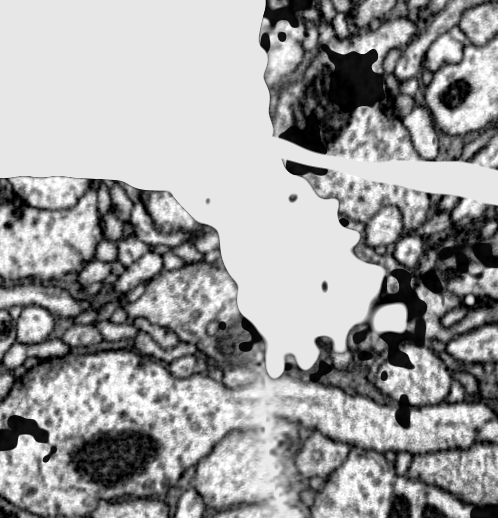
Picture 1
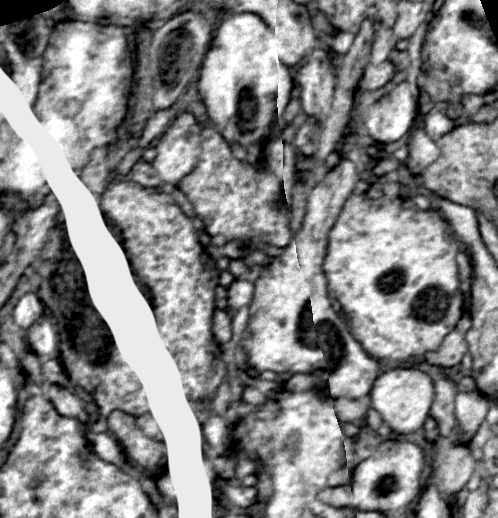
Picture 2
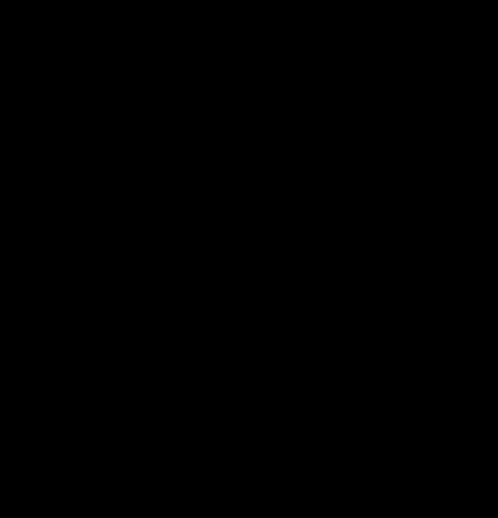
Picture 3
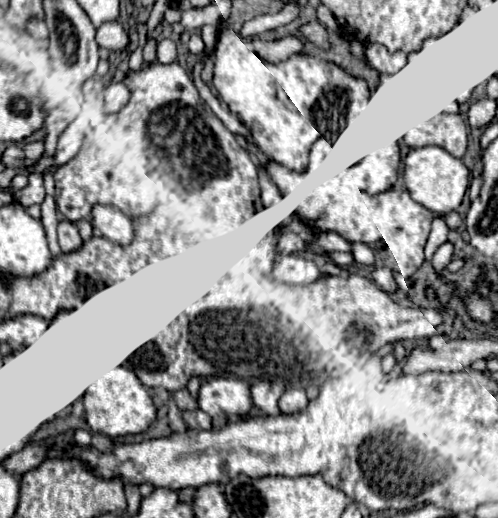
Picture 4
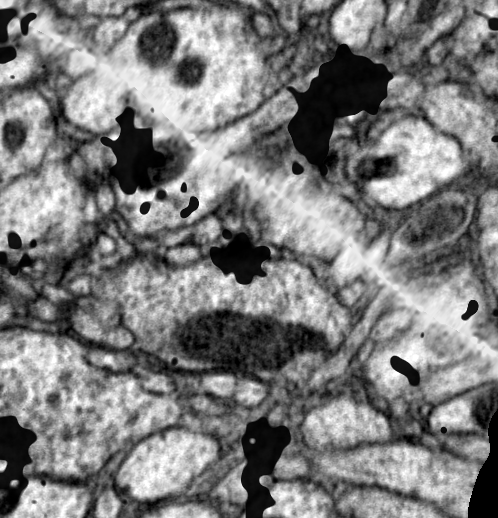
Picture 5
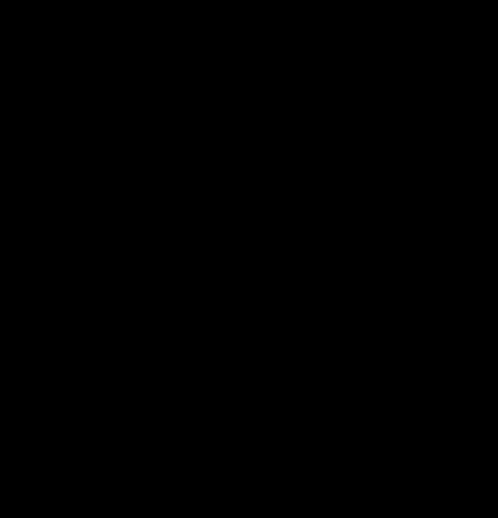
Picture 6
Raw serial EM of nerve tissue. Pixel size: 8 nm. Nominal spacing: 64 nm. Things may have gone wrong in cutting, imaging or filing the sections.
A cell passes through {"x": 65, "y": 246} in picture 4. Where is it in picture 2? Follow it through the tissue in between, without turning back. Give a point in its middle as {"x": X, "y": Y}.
{"x": 144, "y": 174}

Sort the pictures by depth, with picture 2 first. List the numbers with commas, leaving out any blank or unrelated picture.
2, 5, 1, 4

